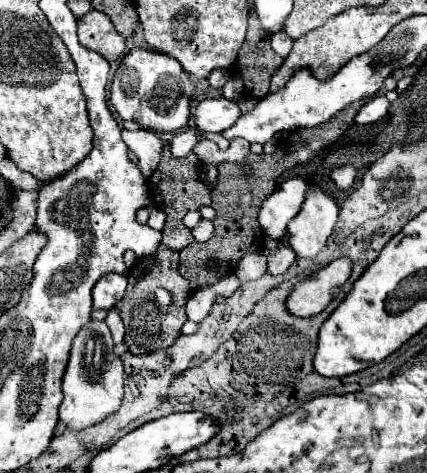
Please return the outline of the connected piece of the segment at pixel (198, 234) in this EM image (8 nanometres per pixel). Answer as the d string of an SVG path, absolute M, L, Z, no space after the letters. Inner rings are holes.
M201 220L197 228L193 228L193 236L197 242L209 242L209 238L213 238L213 222L211 220Z

